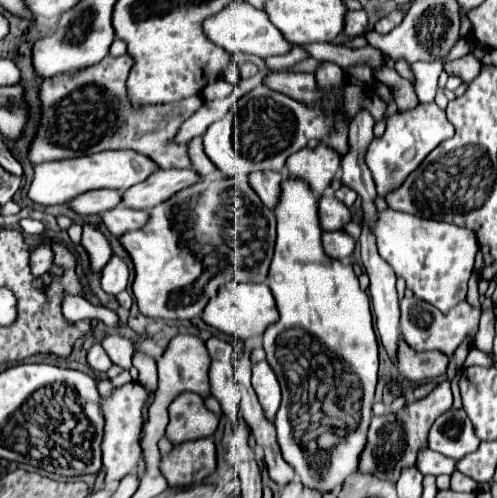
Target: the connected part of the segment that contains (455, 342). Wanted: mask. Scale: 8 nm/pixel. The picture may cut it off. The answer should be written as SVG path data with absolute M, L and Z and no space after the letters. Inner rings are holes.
M419 297L401 301L401 329L403 329L401 333L403 333L403 339L409 343L409 347L413 347L415 351L435 351L437 349L437 351L443 351L445 355L453 355L453 351L467 337L477 335L479 317L481 317L481 309L471 307L467 301L455 305L447 315L443 315L439 309L435 309L431 303Z

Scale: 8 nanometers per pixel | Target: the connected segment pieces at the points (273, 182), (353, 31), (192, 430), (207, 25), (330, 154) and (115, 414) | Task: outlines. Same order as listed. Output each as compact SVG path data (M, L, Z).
M255 171L255 173L249 175L249 185L261 197L261 201L271 209L277 203L281 181L283 181L283 175L273 173L273 171Z
M349 11L345 19L345 35L349 37L361 37L369 31L369 19L365 11Z
M179 393L169 405L169 425L165 437L175 443L185 443L197 437L213 435L213 413L199 407L199 395Z
M233 1L231 7L225 7L221 13L209 17L203 23L203 31L205 35L217 43L219 47L227 49L233 55L239 53L251 53L251 55L259 55L263 59L267 57L275 57L275 55L285 55L291 51L291 43L287 43L281 35L281 31L267 19L267 13L261 9L251 7L245 1Z
M319 143L315 149L301 149L287 159L287 175L305 179L315 195L323 195L323 191L331 185L333 177L341 167L341 155L325 145Z
M131 381L123 387L117 387L111 397L101 399L101 409L105 417L105 439L103 439L103 469L105 481L121 481L141 459L141 427L143 427L143 407L147 403L147 389Z

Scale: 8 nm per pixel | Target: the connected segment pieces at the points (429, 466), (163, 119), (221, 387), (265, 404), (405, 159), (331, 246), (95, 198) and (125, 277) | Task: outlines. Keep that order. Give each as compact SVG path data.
M421 451L417 457L417 469L423 475L433 475L435 477L445 474L451 476L456 469L457 462L445 455L439 455L435 451Z
M107 55L95 67L75 71L75 75L55 75L55 79L45 79L41 83L43 121L33 139L29 159L33 163L47 163L89 155L89 151L135 149L149 155L161 169L191 169L189 147L173 143L173 137L179 127L199 107L203 107L203 99L197 95L179 103L135 107L131 99L127 99L127 77L131 65L133 59L129 55Z
M211 361L209 379L211 379L211 393L219 399L225 415L231 419L237 419L241 415L241 409L239 409L241 391L237 387L233 367L229 363Z
M259 361L253 365L251 383L253 383L253 389L259 397L261 407L265 409L265 415L269 419L275 419L275 413L281 403L281 387L279 387L279 381L267 361Z
M435 103L429 105L417 105L407 111L395 111L391 117L387 117L387 129L383 137L375 137L371 141L371 147L367 149L367 165L373 173L373 181L377 185L379 197L385 197L387 193L399 189L403 185L403 179L419 167L419 163L445 139L453 137L453 125L449 123L443 109L439 109Z
M329 231L323 233L323 247L329 257L347 261L355 251L355 239L345 231Z
M99 189L99 191L87 191L71 201L71 209L83 215L91 213L105 213L109 209L115 209L123 203L123 191L117 189Z
M111 255L107 267L103 267L101 271L103 291L109 295L117 295L127 289L127 283L129 283L129 267L125 259L121 259L119 255Z

